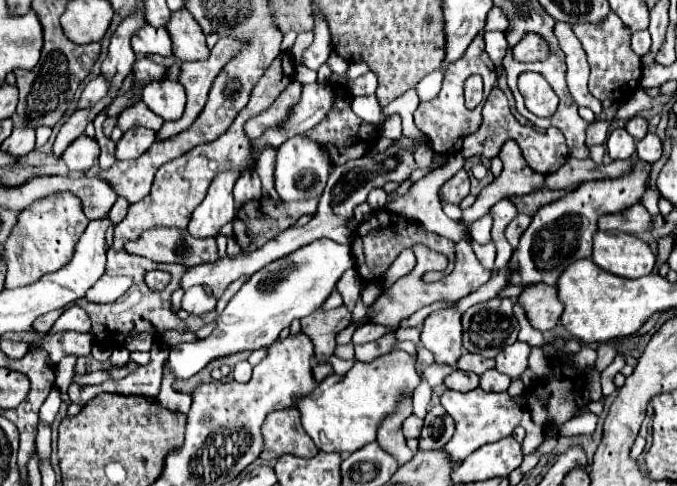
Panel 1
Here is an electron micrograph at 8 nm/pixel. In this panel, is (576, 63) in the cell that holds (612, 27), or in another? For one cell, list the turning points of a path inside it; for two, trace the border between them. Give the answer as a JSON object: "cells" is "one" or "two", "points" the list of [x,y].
{"cells":"two","points":[[572,25],[573,32],[581,41],[583,50],[585,50],[586,57],[588,58],[590,66],[589,92],[602,103]]}

